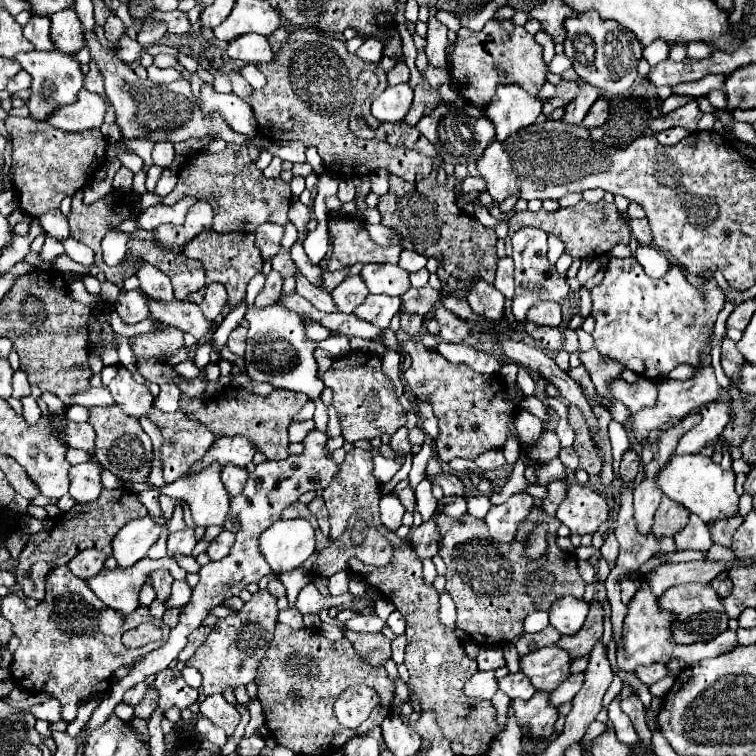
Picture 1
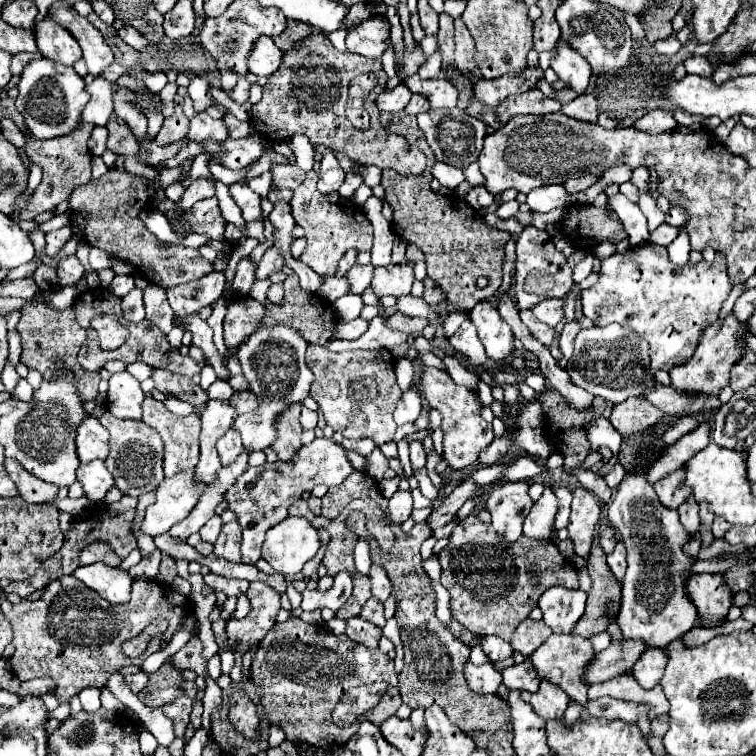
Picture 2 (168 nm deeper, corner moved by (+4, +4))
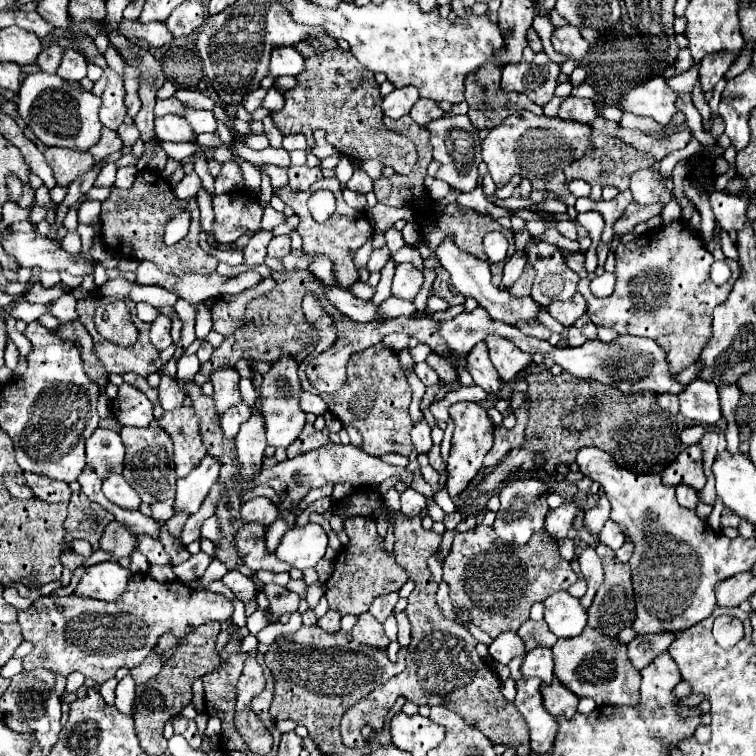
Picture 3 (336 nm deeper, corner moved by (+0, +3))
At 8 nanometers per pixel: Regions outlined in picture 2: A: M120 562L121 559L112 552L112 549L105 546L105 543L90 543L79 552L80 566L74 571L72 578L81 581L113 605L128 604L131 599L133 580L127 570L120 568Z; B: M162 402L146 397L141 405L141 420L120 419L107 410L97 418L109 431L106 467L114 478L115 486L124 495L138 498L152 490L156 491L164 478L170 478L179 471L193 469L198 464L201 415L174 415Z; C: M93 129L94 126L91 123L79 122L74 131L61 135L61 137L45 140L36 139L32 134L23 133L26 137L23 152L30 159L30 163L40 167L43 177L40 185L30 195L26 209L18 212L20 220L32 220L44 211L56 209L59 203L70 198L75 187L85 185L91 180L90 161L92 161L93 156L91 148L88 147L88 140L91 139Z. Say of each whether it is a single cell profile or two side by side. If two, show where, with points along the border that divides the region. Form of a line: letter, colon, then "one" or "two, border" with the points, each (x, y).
A: two, border (80, 566), (100, 561), (109, 566), (119, 568)
B: two, border (140, 420), (150, 426), (161, 439), (163, 455), (162, 472), (165, 477)
C: one

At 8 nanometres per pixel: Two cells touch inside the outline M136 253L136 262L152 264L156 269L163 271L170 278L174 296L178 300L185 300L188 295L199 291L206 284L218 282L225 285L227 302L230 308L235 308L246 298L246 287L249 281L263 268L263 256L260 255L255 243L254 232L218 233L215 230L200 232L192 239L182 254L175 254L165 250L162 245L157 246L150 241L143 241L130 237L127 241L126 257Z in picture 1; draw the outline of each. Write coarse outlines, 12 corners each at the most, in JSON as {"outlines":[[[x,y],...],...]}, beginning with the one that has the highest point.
{"outlines":[[[200,232],[186,257],[235,308],[263,268],[254,232]],[[130,237],[126,257],[152,264],[185,300],[206,286],[202,262]]]}

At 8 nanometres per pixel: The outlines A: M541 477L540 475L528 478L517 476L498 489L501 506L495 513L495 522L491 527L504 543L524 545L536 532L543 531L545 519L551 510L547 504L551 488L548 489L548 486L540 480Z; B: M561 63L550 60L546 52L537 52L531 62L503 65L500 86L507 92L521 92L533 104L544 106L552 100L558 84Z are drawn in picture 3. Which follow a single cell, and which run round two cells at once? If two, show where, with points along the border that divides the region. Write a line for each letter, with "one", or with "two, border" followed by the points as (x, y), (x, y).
A: one
B: one

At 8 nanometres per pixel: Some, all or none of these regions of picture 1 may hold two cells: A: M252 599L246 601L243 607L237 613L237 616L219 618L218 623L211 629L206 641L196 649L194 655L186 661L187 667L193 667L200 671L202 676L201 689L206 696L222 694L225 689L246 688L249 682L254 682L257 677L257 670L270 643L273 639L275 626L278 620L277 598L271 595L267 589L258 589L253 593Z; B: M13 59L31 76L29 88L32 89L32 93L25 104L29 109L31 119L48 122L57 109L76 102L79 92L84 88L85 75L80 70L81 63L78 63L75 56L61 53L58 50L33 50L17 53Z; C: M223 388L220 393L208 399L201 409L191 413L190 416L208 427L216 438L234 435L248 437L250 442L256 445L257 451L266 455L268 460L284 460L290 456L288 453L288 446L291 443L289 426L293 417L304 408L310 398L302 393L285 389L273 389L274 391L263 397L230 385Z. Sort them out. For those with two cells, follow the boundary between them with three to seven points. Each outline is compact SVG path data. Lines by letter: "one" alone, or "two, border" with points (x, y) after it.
A: one
B: one
C: one

